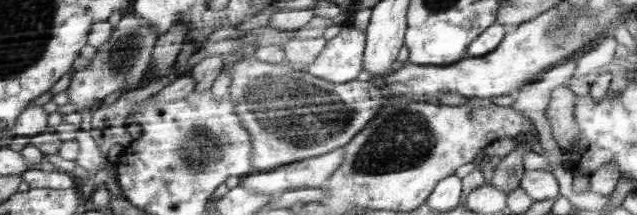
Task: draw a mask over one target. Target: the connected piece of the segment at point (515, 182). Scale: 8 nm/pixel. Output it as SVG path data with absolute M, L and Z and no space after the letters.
M516 146L508 155L502 157L494 170L490 183L507 193L519 188L520 177L524 176L525 171L523 155L524 149Z

